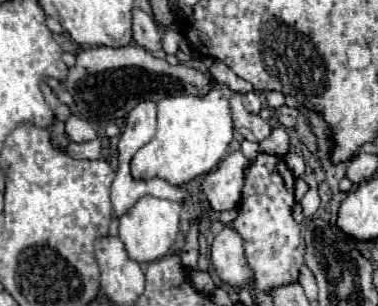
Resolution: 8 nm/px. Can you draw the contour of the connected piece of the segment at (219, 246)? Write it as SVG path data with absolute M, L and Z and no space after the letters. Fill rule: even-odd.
M225 226L215 236L211 244L211 262L221 282L233 288L253 286L253 270L247 264L243 240L231 226Z

